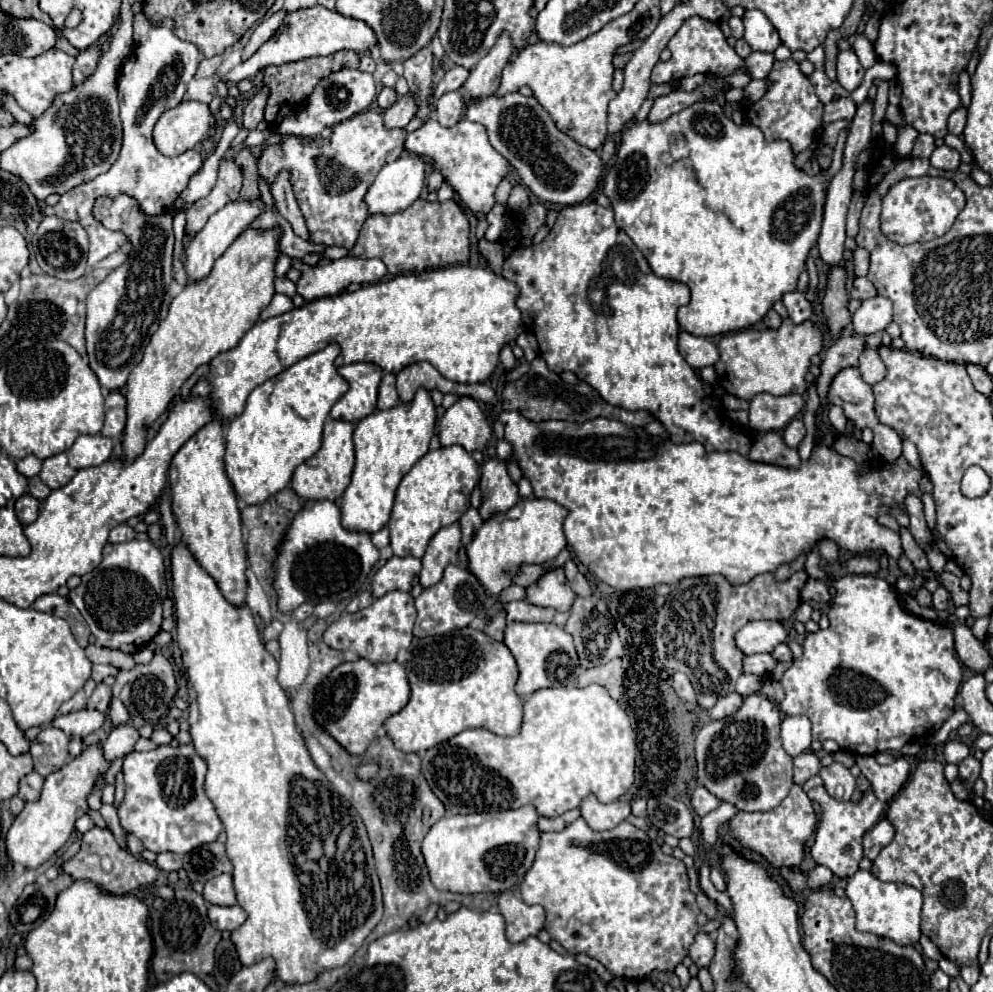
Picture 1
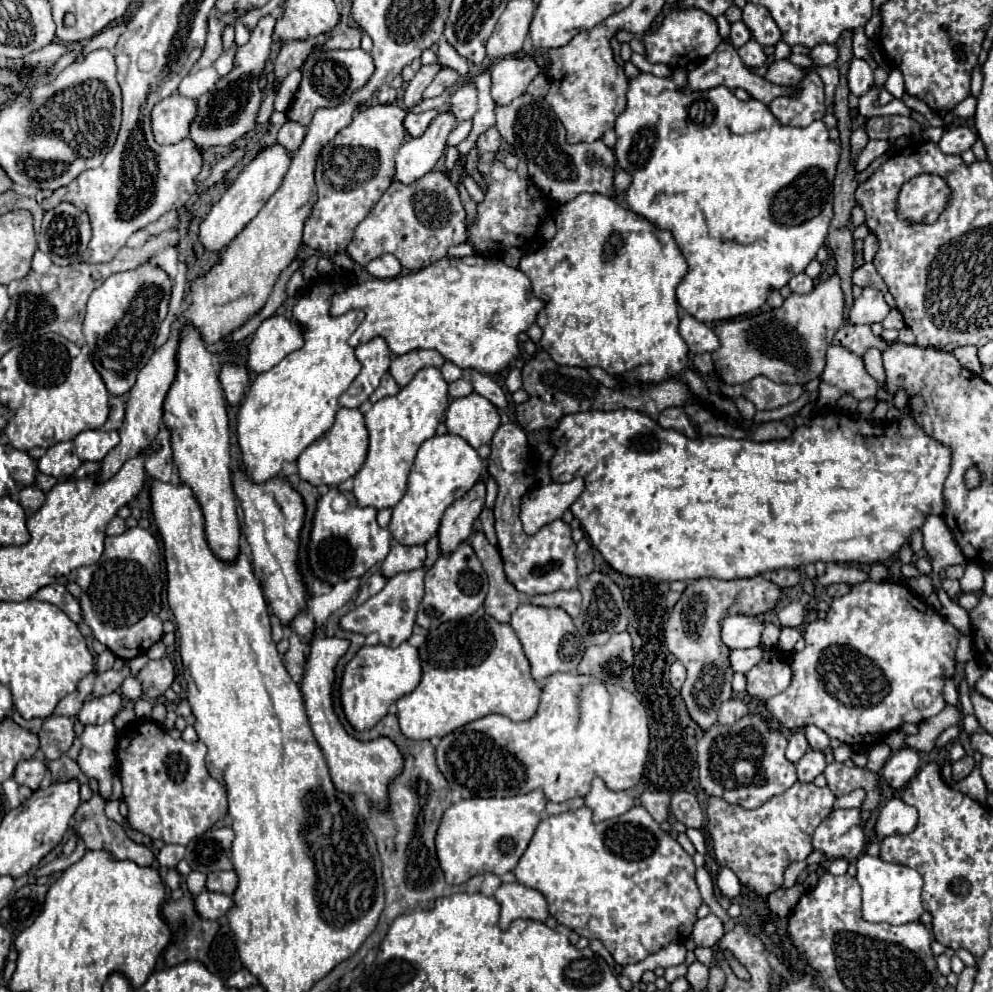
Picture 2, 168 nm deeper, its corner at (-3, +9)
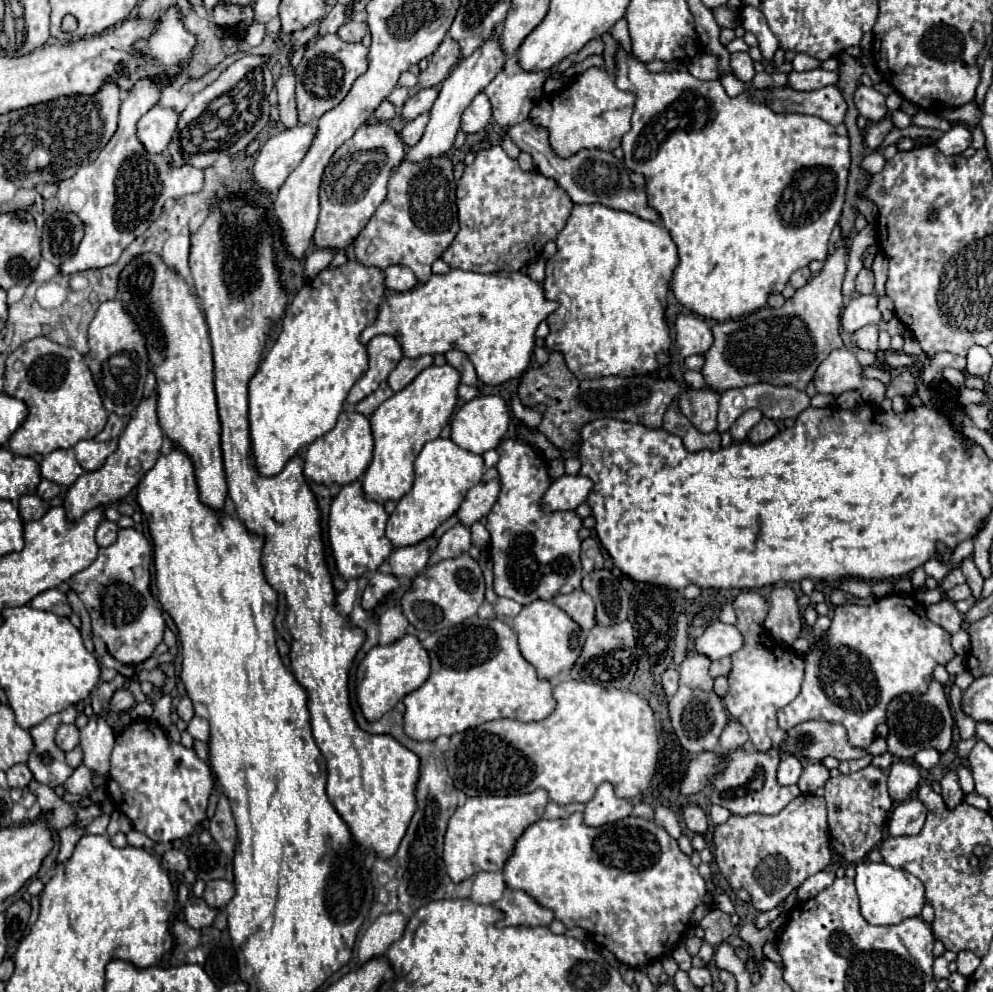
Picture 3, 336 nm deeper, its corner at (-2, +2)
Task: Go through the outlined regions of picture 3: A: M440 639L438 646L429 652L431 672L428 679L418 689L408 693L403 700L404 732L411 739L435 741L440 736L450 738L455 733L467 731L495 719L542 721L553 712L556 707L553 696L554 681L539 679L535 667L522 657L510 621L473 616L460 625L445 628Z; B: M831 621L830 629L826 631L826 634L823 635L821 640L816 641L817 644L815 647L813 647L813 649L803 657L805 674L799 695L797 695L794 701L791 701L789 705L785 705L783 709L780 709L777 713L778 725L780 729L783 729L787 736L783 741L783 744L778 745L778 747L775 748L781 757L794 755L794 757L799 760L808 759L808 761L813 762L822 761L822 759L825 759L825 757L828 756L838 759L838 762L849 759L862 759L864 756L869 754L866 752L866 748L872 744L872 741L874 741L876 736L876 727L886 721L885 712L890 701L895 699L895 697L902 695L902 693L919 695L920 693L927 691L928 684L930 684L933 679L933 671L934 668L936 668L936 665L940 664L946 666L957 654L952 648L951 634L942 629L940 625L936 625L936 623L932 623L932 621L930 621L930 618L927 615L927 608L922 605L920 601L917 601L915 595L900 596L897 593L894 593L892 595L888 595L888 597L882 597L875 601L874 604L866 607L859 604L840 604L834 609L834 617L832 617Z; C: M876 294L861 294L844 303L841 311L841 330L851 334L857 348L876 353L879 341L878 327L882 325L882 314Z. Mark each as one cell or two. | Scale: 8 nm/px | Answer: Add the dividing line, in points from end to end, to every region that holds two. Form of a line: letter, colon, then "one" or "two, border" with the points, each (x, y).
A: one
B: two, border (784, 731), (804, 720), (836, 721), (843, 726), (847, 739), (852, 744), (865, 748)
C: two, border (880, 325), (878, 323), (869, 323), (851, 334)

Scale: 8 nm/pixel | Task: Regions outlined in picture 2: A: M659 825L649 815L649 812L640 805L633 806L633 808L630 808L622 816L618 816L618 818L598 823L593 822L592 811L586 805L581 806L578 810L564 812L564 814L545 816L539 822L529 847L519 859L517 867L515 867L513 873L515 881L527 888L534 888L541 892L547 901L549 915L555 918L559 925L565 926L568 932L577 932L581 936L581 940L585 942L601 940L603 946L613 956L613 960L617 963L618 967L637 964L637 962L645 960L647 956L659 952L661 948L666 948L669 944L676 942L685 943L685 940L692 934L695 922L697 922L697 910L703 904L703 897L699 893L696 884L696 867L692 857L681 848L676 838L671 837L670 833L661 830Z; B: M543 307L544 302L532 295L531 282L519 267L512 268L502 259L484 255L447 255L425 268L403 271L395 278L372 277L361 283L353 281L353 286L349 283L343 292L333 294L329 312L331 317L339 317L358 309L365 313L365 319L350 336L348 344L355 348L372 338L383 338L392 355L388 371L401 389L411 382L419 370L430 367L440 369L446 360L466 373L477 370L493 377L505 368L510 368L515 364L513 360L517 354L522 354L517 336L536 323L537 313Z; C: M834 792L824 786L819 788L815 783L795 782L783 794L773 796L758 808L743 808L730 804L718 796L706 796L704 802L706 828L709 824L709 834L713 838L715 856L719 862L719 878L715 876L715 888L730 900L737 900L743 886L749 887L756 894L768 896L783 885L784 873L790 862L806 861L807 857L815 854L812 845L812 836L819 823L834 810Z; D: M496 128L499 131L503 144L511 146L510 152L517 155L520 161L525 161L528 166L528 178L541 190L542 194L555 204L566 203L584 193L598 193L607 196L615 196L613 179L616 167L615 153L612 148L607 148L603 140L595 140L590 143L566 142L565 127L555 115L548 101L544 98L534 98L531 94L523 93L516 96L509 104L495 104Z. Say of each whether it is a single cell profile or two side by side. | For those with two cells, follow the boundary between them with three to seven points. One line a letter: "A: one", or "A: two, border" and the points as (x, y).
A: one
B: two, border (392, 357), (413, 349), (434, 349), (445, 360)
C: two, border (719, 868), (722, 866), (728, 867), (743, 885)
D: one

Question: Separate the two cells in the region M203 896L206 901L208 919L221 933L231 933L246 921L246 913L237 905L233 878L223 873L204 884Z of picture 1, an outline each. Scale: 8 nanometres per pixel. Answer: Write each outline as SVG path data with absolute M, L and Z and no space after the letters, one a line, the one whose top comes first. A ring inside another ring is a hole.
M223 873L204 884L203 896L206 904L232 906L237 904L233 878L229 873Z
M209 904L207 914L212 926L219 929L221 933L225 931L231 933L234 929L238 929L247 918L245 911L237 904L232 906Z

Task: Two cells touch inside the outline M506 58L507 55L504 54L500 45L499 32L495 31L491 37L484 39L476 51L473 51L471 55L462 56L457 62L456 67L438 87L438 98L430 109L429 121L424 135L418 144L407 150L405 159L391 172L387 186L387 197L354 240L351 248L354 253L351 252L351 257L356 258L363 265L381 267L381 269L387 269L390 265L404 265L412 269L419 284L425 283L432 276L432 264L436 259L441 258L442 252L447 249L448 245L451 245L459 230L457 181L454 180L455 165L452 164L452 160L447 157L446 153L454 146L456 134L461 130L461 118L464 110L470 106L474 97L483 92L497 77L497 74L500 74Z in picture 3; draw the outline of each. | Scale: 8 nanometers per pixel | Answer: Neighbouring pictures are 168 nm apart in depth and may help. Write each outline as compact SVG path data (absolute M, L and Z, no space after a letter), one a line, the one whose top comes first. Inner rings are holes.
M495 31L491 37L484 39L482 45L471 55L462 56L456 67L451 70L448 77L438 87L438 98L434 101L429 112L429 121L424 130L424 135L418 144L407 150L405 155L409 161L427 160L427 157L443 156L454 146L456 134L461 130L461 118L464 110L470 106L474 97L500 74L504 67L507 55L500 45L499 32Z
M446 154L438 157L427 157L427 160L409 161L404 159L390 174L387 186L387 197L376 209L374 216L354 240L351 257L356 258L366 266L387 269L390 265L404 265L415 273L419 284L428 281L432 276L431 267L442 252L451 245L459 230L454 167L452 160Z

